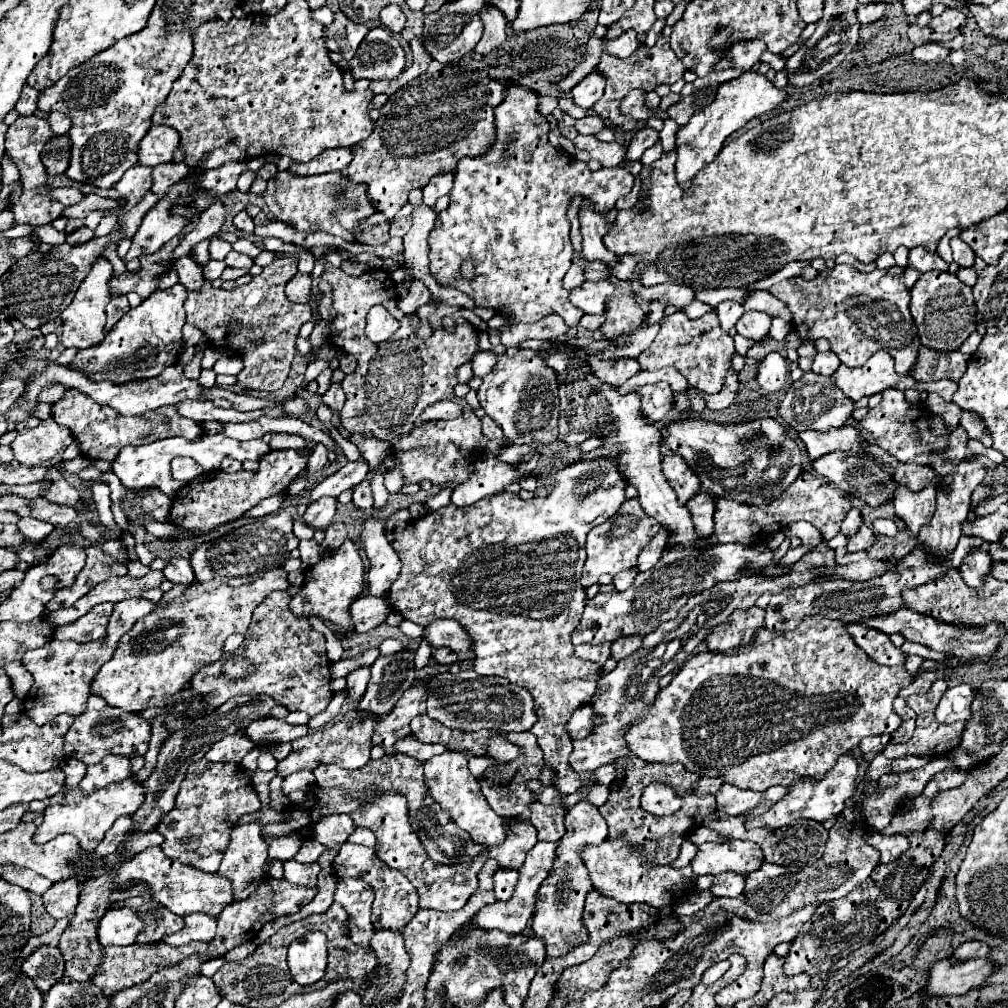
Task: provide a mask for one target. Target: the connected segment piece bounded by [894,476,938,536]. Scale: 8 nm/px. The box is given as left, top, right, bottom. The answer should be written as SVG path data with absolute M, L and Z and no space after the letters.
M938 476L932 482L926 482L920 492L912 492L906 484L900 484L894 492L896 516L906 522L912 536L918 536L920 526L926 524L936 510L936 480Z

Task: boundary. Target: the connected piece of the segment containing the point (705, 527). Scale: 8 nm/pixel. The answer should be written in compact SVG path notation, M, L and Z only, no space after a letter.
M696 494L694 498L690 498L686 502L688 512L692 514L692 522L694 522L694 530L698 534L698 538L710 538L712 530L714 530L714 496L712 494Z

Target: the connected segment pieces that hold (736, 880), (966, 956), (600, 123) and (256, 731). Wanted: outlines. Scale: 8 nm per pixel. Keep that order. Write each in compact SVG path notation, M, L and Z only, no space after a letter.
M734 872L720 874L720 876L714 878L712 894L714 896L734 898L734 896L738 896L744 890L744 882L746 882L746 876L742 876L742 874L734 874Z
M964 942L954 950L954 960L956 962L966 962L966 960L974 960L974 958L986 958L988 956L990 946L982 944L982 942Z
M584 116L576 120L574 126L580 134L598 134L600 130L604 130L604 120L600 116Z
M260 718L248 724L244 730L244 736L250 738L256 746L266 748L280 742L292 742L296 738L302 738L308 734L308 726L292 726L280 718Z

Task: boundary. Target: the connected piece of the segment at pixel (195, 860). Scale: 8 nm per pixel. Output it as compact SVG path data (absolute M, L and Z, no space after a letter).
M202 758L188 766L174 808L164 814L156 826L156 832L164 836L160 848L172 860L202 872L216 872L222 862L222 850L230 838L232 824L242 814L256 810L260 810L260 798L252 786L248 788L244 782L234 778L234 764L216 764Z

